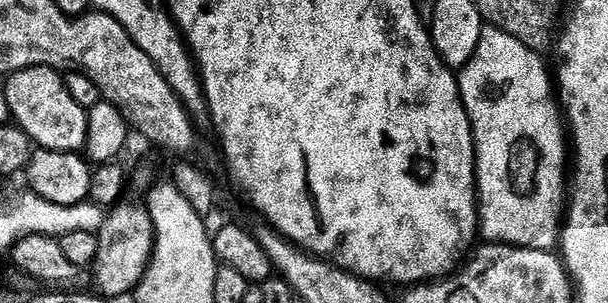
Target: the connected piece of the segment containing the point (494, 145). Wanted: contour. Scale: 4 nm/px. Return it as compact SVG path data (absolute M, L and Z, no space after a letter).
M484 26L481 41L477 45L477 53L458 72L459 92L471 122L471 135L475 139L475 166L477 168L477 195L481 200L479 207L479 231L488 244L501 243L509 246L528 247L533 250L554 252L561 243L561 228L565 218L565 200L569 195L569 131L565 126L565 116L553 86L553 75L547 72L542 63L540 52L531 51L516 37L492 26Z

